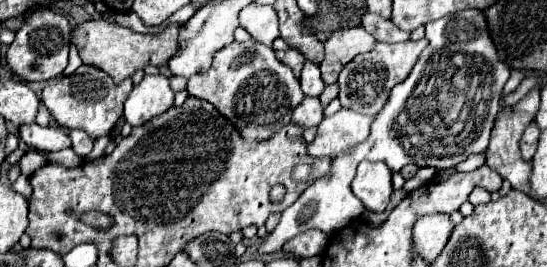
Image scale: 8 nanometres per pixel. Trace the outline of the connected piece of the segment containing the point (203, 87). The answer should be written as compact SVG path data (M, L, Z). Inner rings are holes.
M249 38L247 42L231 42L213 58L213 66L189 78L191 96L211 102L225 118L229 118L247 140L267 140L281 126L291 122L291 110L303 100L299 80L291 68L275 58L273 48Z

